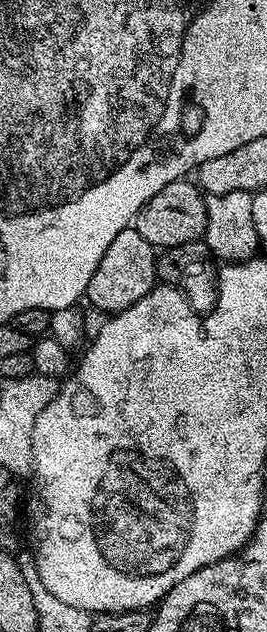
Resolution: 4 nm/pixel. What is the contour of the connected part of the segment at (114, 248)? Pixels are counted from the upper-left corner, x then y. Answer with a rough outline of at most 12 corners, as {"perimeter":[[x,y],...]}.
{"perimeter":[[135,228],[103,252],[85,298],[112,316],[158,285],[158,251]]}

